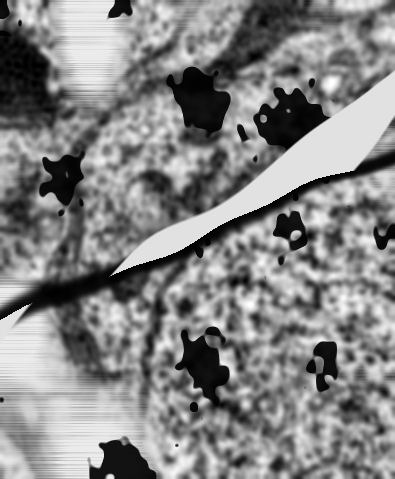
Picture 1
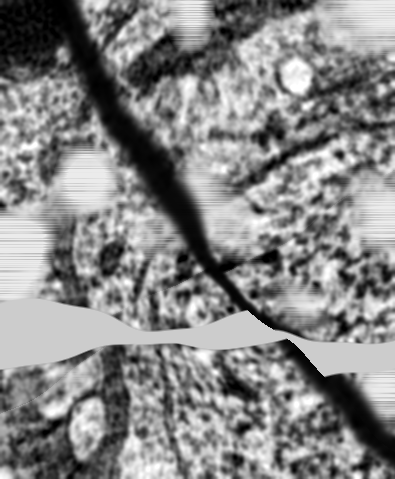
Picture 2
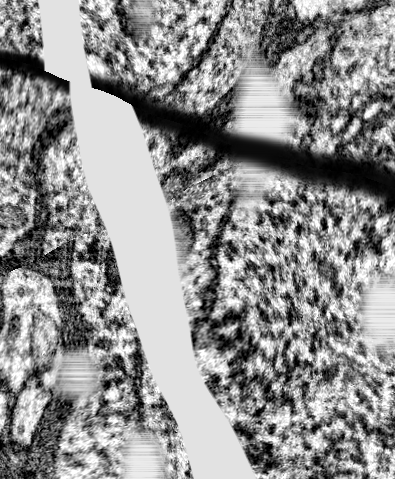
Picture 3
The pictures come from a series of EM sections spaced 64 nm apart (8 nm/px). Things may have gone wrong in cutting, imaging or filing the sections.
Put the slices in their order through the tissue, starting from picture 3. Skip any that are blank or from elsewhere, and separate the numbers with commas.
3, 1, 2

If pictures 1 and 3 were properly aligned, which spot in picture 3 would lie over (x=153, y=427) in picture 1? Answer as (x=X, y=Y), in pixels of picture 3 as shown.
(x=155, y=413)

